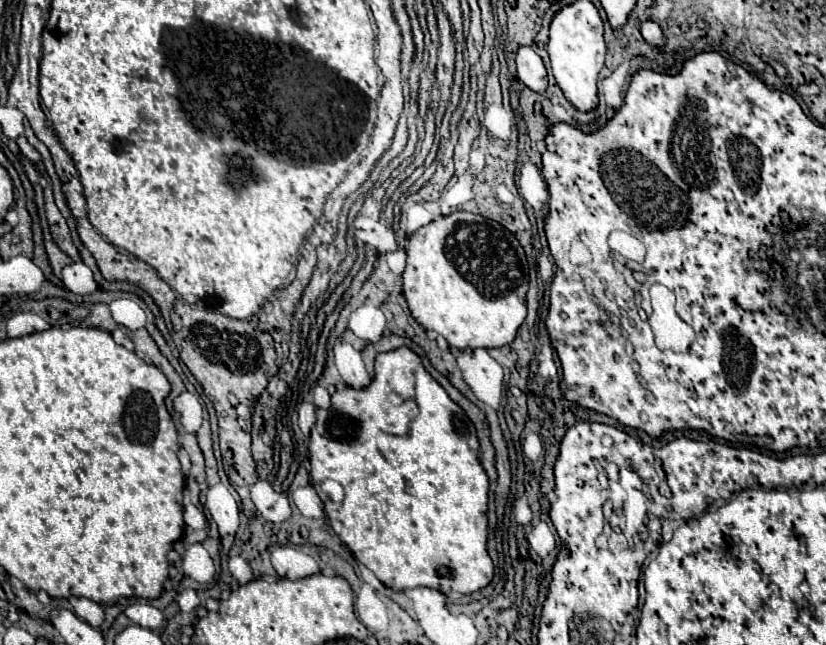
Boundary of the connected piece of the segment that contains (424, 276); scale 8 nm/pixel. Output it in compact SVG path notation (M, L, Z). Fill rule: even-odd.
M453 211L415 231L407 241L407 267L403 271L403 297L413 319L427 331L435 331L457 349L491 349L509 345L519 325L525 321L525 293L529 287L529 269L525 251L511 231L501 223L469 211Z

